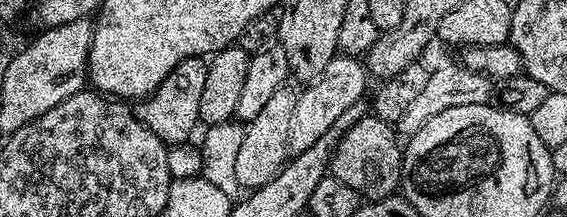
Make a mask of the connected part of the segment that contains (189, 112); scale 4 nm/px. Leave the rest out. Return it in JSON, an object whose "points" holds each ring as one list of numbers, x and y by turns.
{"points":[[191,57,182,59,170,75,157,87,156,92,147,99,140,99,135,102,134,112,136,117,158,139,162,139,164,144,171,147,183,145,189,140,188,137,195,131,196,125,201,124,200,107,202,105,202,90,206,84,206,71,208,61,202,57]]}

